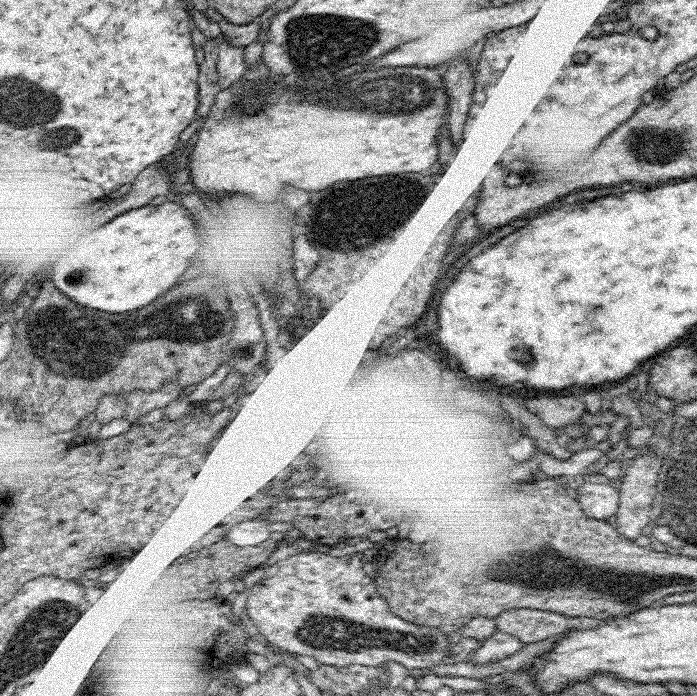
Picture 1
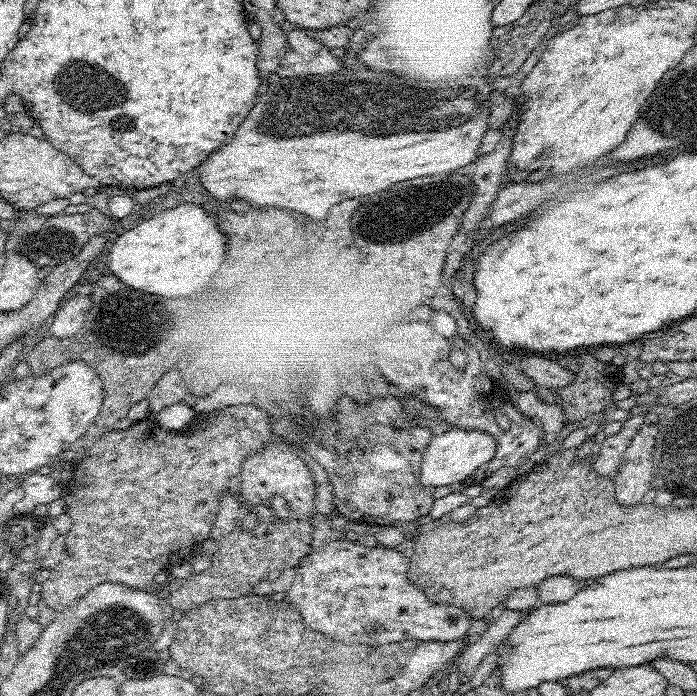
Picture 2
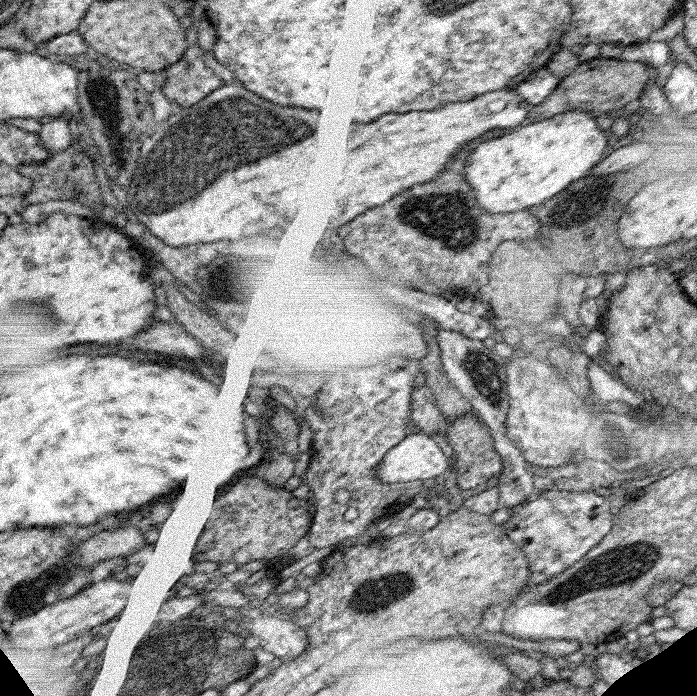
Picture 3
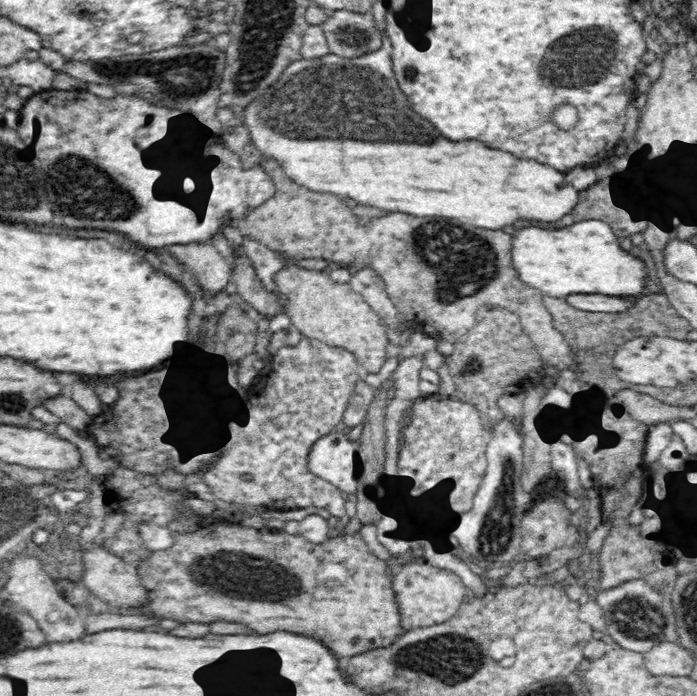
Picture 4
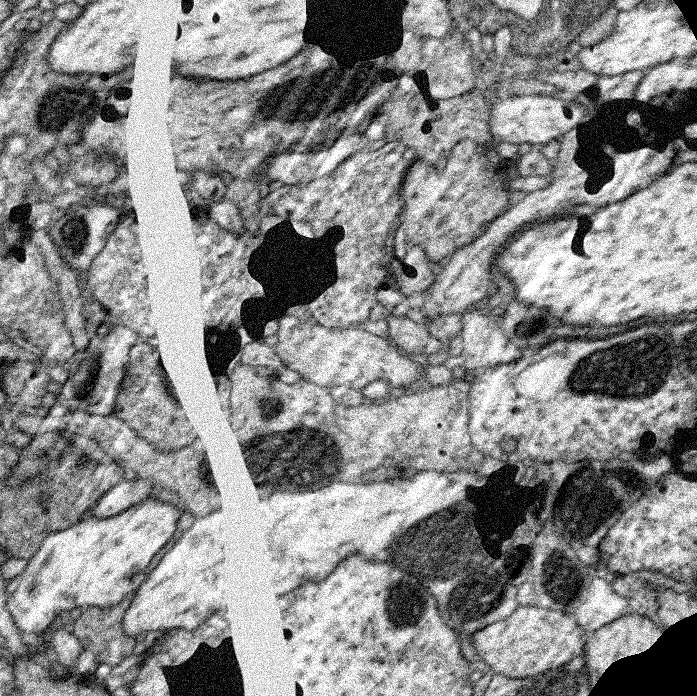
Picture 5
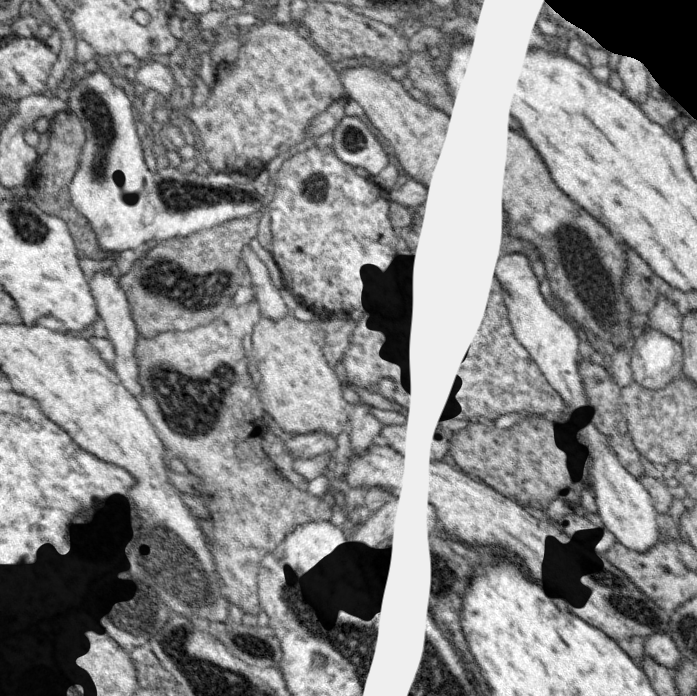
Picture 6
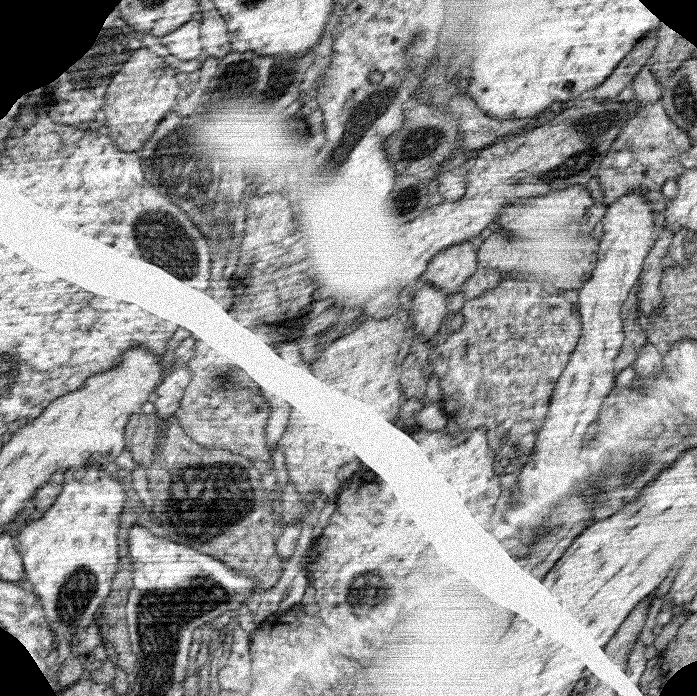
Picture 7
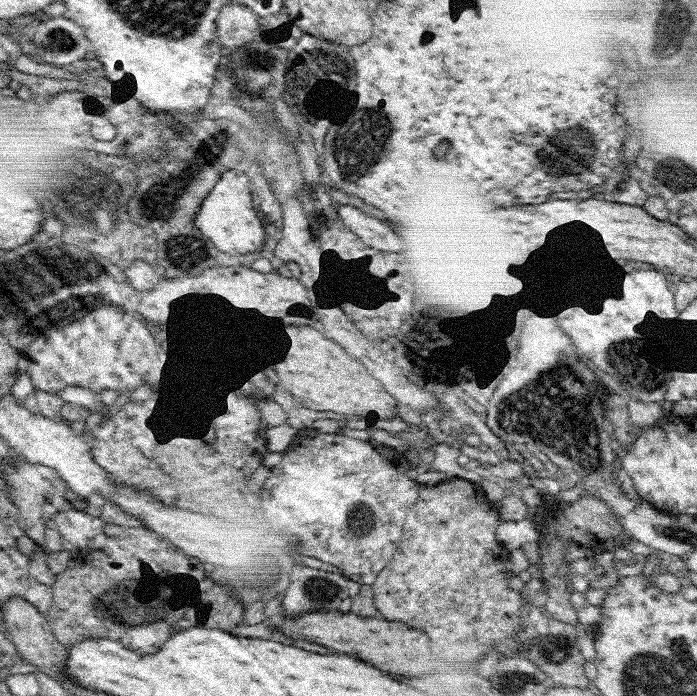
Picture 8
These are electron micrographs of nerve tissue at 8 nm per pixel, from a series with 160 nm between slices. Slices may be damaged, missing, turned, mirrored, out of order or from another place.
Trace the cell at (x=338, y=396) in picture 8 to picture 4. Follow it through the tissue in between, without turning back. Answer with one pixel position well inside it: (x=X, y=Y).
(x=319, y=310)

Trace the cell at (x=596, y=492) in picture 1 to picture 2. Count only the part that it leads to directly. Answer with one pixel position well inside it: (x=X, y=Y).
(x=612, y=450)

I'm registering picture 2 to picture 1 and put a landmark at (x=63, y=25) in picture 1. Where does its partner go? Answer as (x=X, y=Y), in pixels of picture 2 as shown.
(x=111, y=10)

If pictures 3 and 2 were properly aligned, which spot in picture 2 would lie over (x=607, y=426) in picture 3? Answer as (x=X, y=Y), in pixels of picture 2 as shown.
(x=237, y=509)

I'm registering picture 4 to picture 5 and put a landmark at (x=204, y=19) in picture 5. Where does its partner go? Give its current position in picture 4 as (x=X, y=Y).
(x=318, y=694)

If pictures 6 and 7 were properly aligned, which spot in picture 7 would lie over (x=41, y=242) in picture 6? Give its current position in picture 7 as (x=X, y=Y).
(x=87, y=566)

